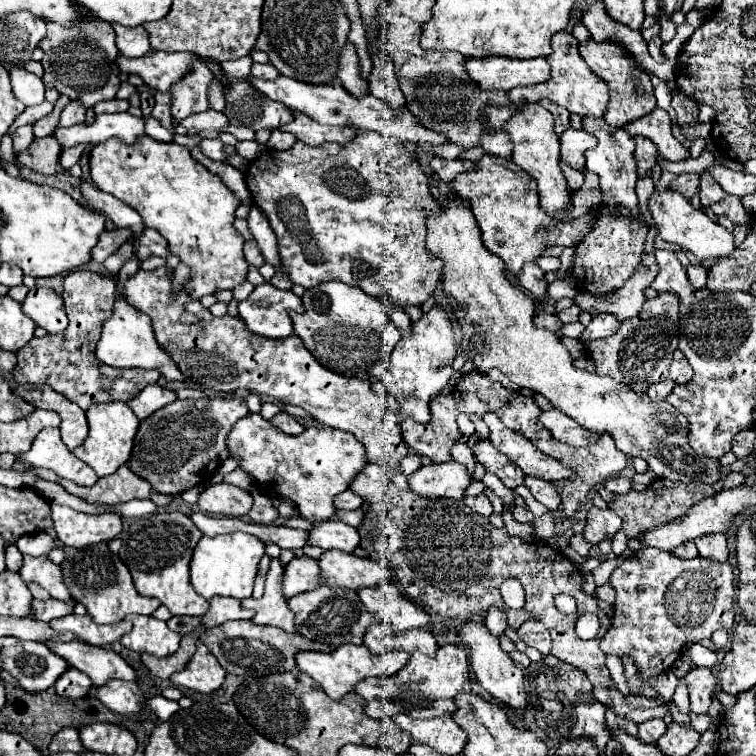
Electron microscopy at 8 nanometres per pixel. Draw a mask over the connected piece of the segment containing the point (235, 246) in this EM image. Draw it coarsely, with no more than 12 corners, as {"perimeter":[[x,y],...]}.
{"perimeter":[[188,147],[90,151],[92,183],[192,267],[200,299],[246,279],[240,199]]}

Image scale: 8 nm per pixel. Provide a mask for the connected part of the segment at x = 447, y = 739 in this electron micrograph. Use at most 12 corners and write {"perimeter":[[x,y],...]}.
{"perimeter":[[450,715],[414,719],[392,719],[414,741],[438,753],[458,755],[466,733]]}

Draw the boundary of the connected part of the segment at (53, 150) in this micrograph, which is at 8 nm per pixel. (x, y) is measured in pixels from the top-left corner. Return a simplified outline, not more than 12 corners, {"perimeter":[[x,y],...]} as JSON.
{"perimeter":[[34,139],[16,161],[46,177],[58,173],[60,143]]}

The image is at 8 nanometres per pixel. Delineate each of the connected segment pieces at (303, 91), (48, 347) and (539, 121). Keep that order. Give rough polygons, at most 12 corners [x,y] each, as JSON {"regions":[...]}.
{"regions":[[[248,75],[262,95],[322,125],[354,127],[410,143],[448,143],[408,107],[372,93]],[[64,277],[70,319],[32,337],[12,371],[86,411],[128,403],[158,369],[116,371],[94,357],[116,301],[114,277]],[[538,103],[506,131],[544,213],[570,211],[552,117]]]}

